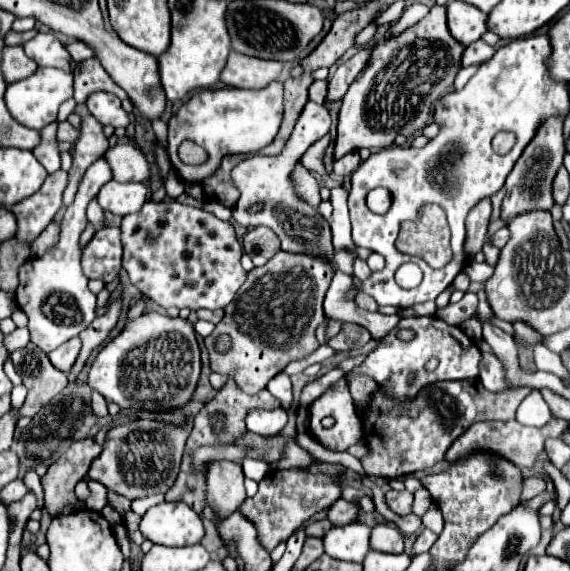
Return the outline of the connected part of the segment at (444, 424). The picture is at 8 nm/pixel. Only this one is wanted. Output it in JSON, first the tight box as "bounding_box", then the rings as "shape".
{"bounding_box":[359,379,527,479],"shape":[[[479,379],[431,383],[405,401],[397,401],[393,395],[385,393],[383,387],[377,387],[377,391],[371,393],[367,409],[363,411],[363,439],[369,449],[367,455],[359,459],[363,471],[369,477],[395,479],[407,473],[431,469],[435,463],[445,459],[451,443],[475,421],[515,419],[515,411],[525,397],[527,387],[491,393],[479,385]]]}

